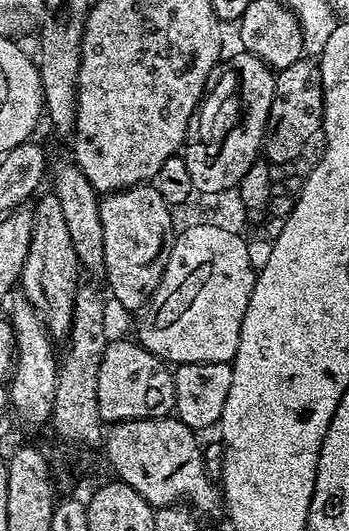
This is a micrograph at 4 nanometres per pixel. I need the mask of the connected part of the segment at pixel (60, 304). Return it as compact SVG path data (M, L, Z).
M46 192L33 210L31 244L27 260L23 264L19 290L25 293L22 294L24 301L41 318L50 339L68 339L73 323L73 305L79 289L77 274L79 275L77 253L71 244L71 232L67 232L67 220L63 220L63 208L56 194Z

